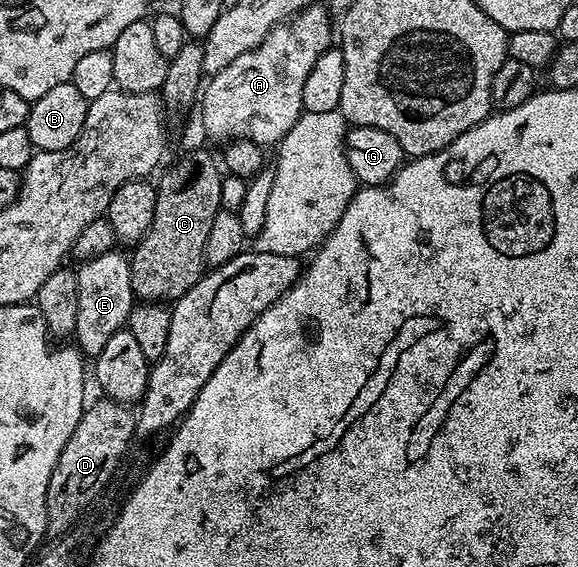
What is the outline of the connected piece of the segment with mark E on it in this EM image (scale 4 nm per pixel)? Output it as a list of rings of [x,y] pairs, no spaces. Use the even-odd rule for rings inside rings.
[[[114,249],[99,257],[90,257],[76,268],[79,281],[79,321],[75,321],[75,343],[86,356],[95,357],[107,345],[111,333],[122,330],[135,306],[131,289],[129,260]]]

